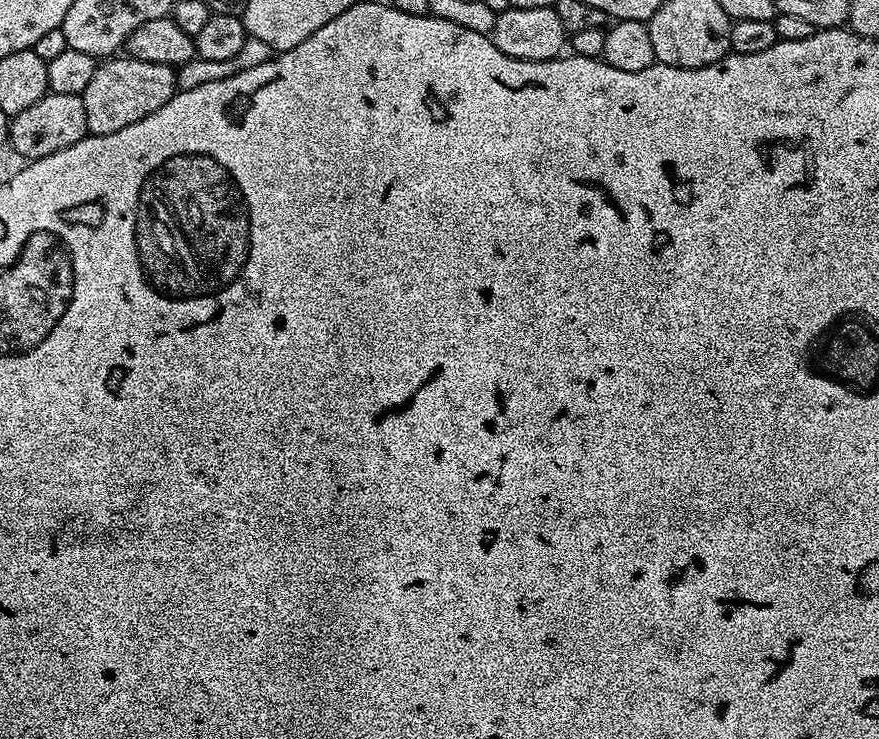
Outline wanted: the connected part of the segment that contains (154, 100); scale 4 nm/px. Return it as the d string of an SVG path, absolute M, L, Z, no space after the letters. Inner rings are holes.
M127 54L105 59L82 93L89 133L93 136L114 134L114 130L122 130L130 126L130 122L138 122L146 118L146 114L154 114L154 110L166 106L168 99L178 91L176 71L171 64L133 60Z

